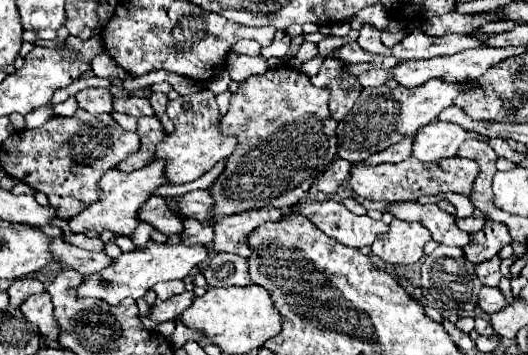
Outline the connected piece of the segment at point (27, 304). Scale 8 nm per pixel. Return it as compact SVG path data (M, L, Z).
M47 293L27 297L27 301L23 301L21 311L33 325L39 327L39 333L47 335L49 339L57 339L59 325L53 319L53 303Z

